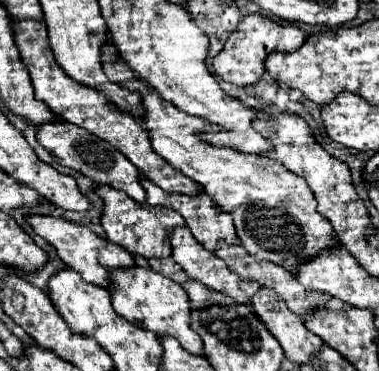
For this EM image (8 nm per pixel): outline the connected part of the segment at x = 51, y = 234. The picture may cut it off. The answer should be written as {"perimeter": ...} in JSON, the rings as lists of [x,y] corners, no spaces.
{"perimeter":[[[29,215],[27,223],[33,227],[33,231],[39,237],[43,237],[47,243],[51,243],[57,249],[59,259],[67,267],[81,273],[87,283],[95,283],[95,285],[109,289],[109,269],[107,267],[131,267],[131,265],[135,265],[129,251],[125,251],[123,247],[119,247],[107,239],[101,239],[85,225],[67,221],[63,217],[47,217],[47,215]]]}

